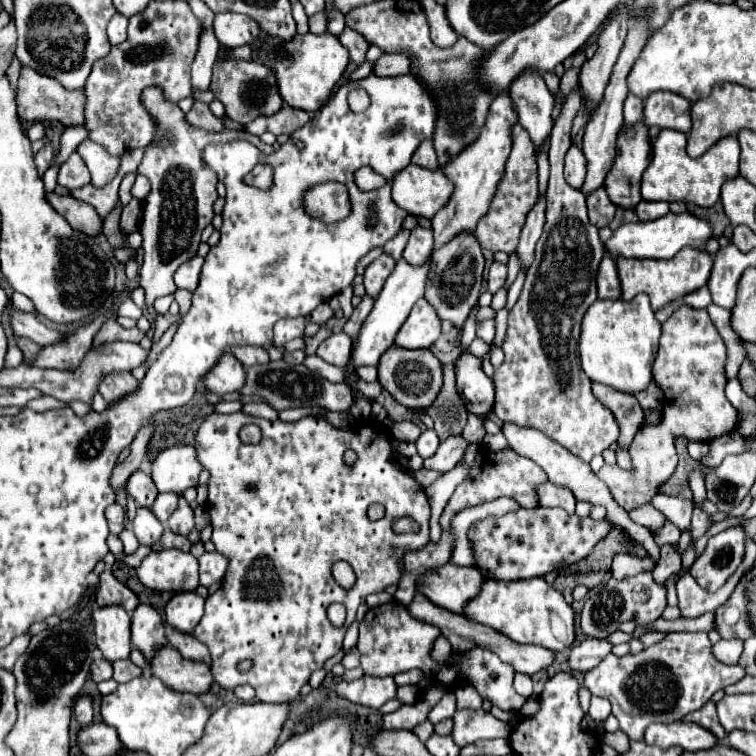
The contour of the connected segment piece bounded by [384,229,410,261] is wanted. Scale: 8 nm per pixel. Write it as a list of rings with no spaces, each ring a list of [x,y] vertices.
[[[400,231],[394,239],[390,239],[386,245],[384,245],[384,253],[386,255],[390,255],[390,257],[394,257],[396,261],[402,257],[402,251],[404,251],[404,247],[406,247],[406,241],[408,241],[408,231]]]

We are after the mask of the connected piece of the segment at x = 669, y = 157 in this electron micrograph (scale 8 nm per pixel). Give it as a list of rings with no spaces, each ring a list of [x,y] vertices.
[[[662,129],[654,141],[654,157],[642,175],[642,199],[646,201],[684,201],[700,207],[712,207],[720,199],[720,187],[738,177],[740,145],[736,137],[724,137],[702,157],[692,159],[686,153],[686,135],[674,129]]]

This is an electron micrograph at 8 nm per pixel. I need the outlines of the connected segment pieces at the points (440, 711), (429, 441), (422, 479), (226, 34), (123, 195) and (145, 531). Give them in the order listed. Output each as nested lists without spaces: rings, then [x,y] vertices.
[[[448,691],[448,693],[436,703],[436,707],[430,711],[428,719],[430,719],[432,723],[438,723],[438,721],[442,721],[442,719],[452,717],[454,713],[456,713],[456,695],[454,695],[454,691]]]
[[[434,429],[424,431],[424,433],[418,437],[418,441],[416,441],[418,455],[424,457],[424,459],[426,459],[426,457],[432,457],[432,455],[436,453],[436,449],[438,449],[438,443],[440,443],[440,439],[438,439],[438,435],[436,435]]]
[[[420,469],[420,471],[412,471],[412,477],[422,485],[422,487],[428,487],[432,481],[436,481],[438,477],[440,477],[442,473],[438,473],[438,471],[428,471],[428,469]]]
[[[218,13],[214,17],[214,35],[224,47],[240,47],[252,43],[260,35],[260,27],[240,13]]]
[[[129,173],[127,174],[119,187],[119,197],[120,197],[120,202],[122,204],[122,206],[127,205],[130,200],[133,198],[131,195],[131,188],[133,186],[133,183],[135,181],[136,178],[136,173]]]
[[[138,509],[136,519],[134,519],[134,533],[140,541],[140,545],[152,545],[154,541],[160,539],[162,535],[162,523],[154,517],[150,509]]]

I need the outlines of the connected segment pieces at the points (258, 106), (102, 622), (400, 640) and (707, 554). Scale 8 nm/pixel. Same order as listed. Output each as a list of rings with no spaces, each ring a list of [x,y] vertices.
[[[224,61],[214,65],[210,91],[214,91],[216,99],[224,103],[226,115],[242,125],[254,121],[260,115],[274,115],[282,107],[282,97],[278,93],[274,73],[254,61]]]
[[[102,607],[94,611],[94,641],[104,659],[128,659],[132,651],[130,641],[130,615],[118,607]]]
[[[398,601],[378,605],[370,609],[360,621],[360,637],[358,637],[360,667],[364,675],[372,675],[372,677],[396,675],[410,669],[420,669],[426,675],[436,675],[440,671],[440,665],[438,661],[432,659],[430,653],[438,637],[440,637],[438,627],[414,619],[408,613],[408,607],[398,605]]]
[[[732,525],[708,541],[706,551],[694,561],[690,569],[690,575],[702,589],[710,593],[718,591],[738,569],[746,551],[744,537],[748,539],[744,527]]]

